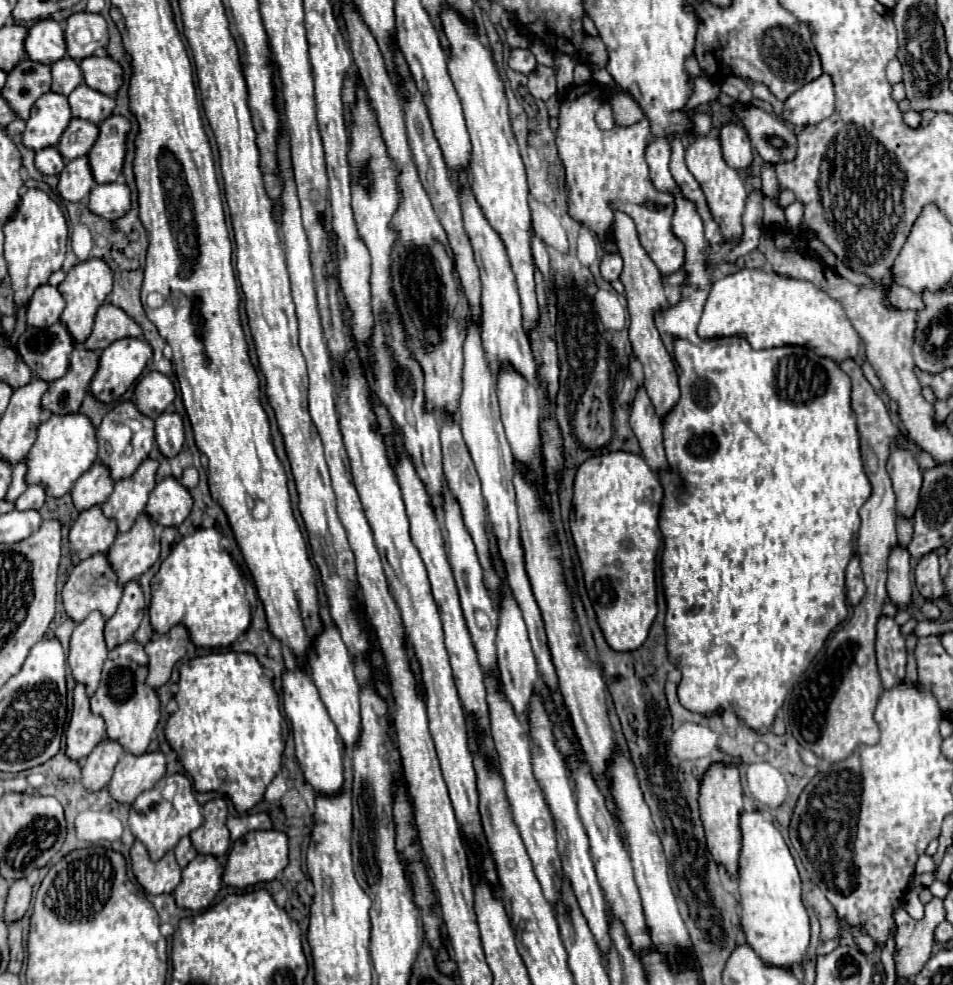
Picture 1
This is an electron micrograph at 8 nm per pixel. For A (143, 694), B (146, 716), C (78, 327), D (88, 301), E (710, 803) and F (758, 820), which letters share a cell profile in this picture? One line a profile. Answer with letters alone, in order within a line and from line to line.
A B
C D
E
F

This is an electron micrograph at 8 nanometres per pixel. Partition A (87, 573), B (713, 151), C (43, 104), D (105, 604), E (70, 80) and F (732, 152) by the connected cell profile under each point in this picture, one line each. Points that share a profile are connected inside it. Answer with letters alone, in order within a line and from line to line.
A D
B
C
E
F

